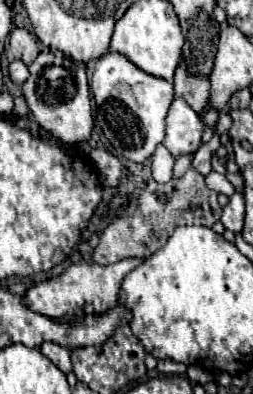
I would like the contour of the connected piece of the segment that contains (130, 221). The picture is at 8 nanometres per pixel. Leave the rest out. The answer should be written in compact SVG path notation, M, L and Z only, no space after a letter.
M190 168L182 178L172 178L168 184L158 184L150 180L138 198L130 202L122 216L118 216L100 236L100 244L94 248L92 260L96 264L112 264L124 258L148 258L158 248L162 248L176 226L182 224L200 224L212 226L220 220L222 206L218 204L218 194L210 190L204 182L204 176Z

